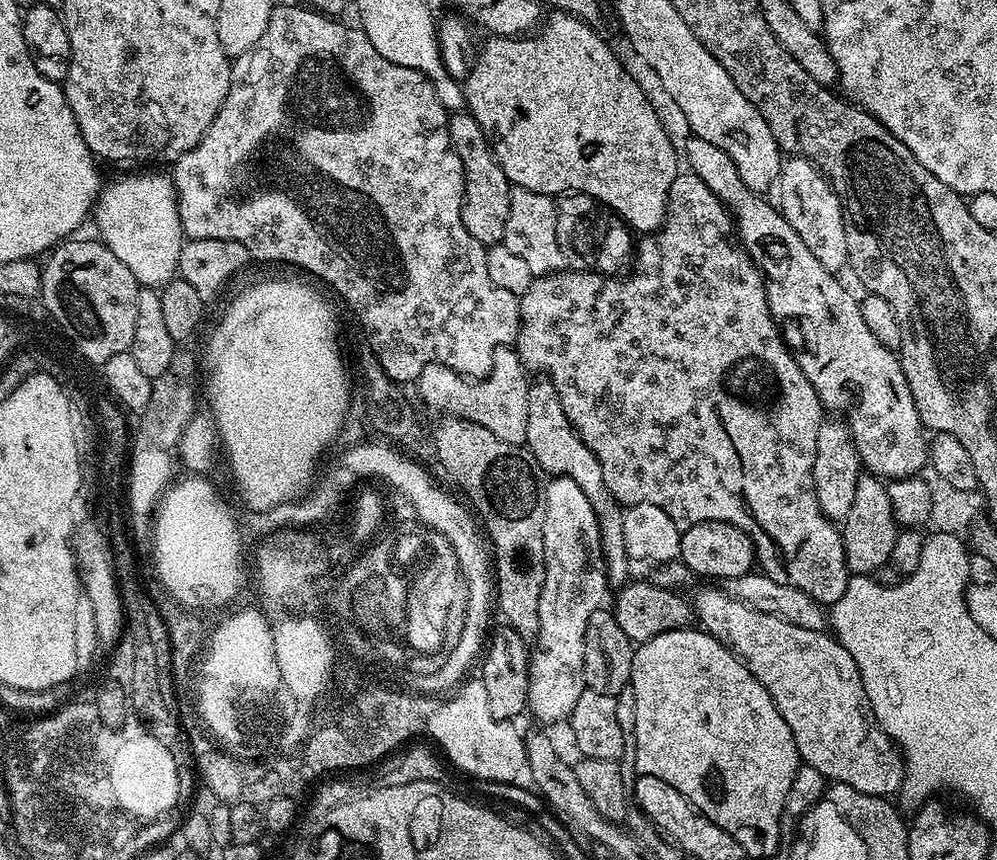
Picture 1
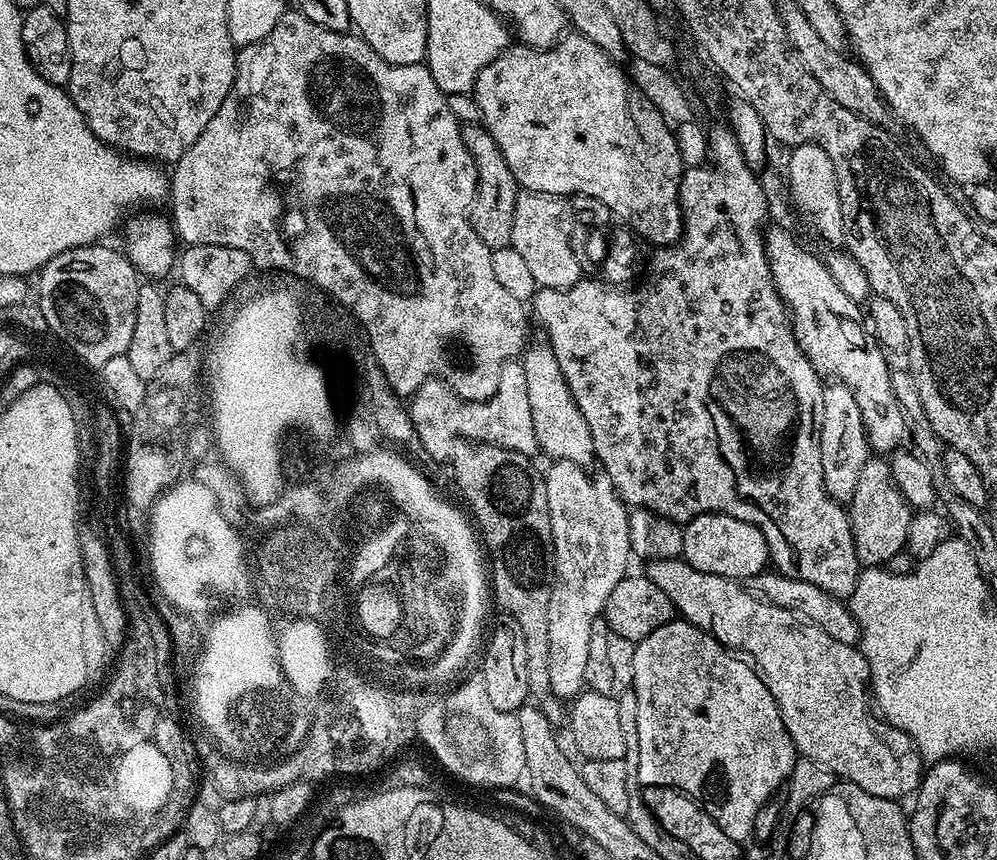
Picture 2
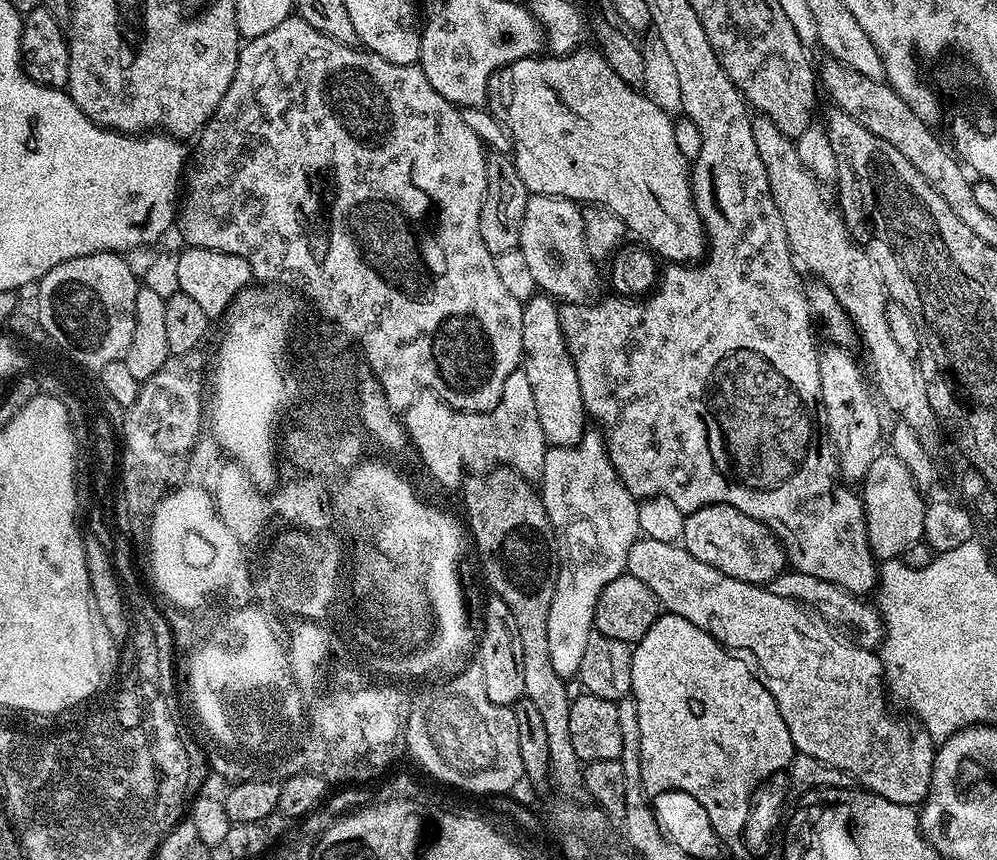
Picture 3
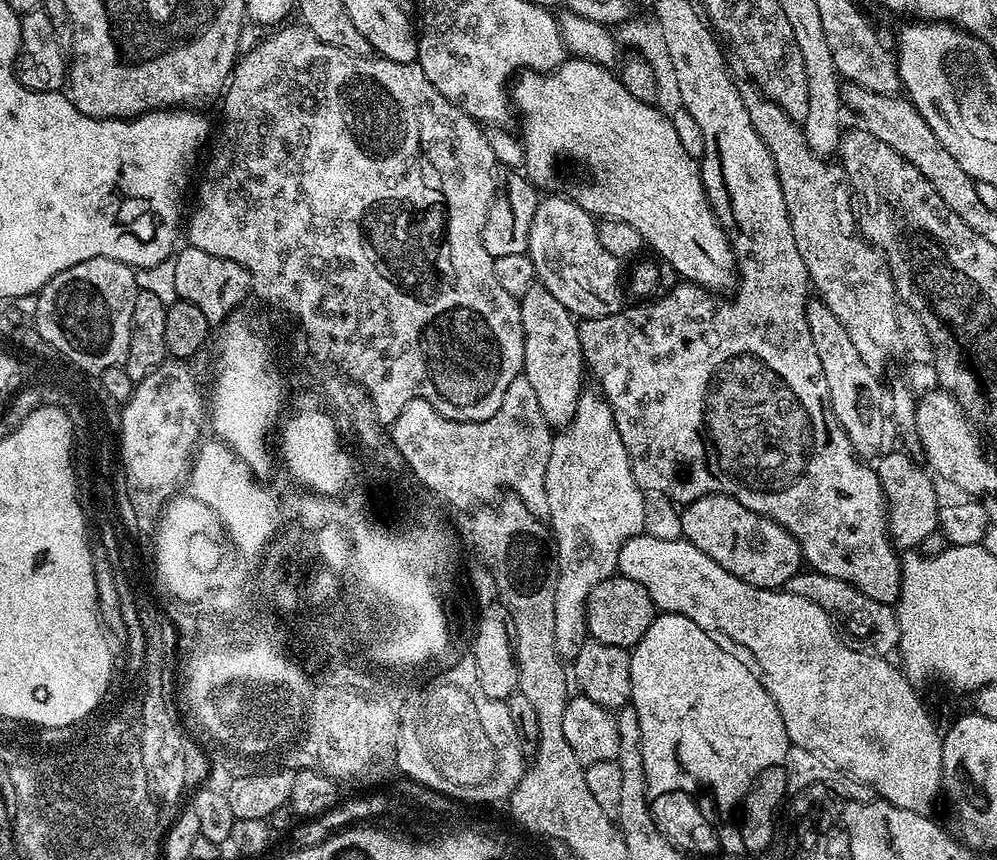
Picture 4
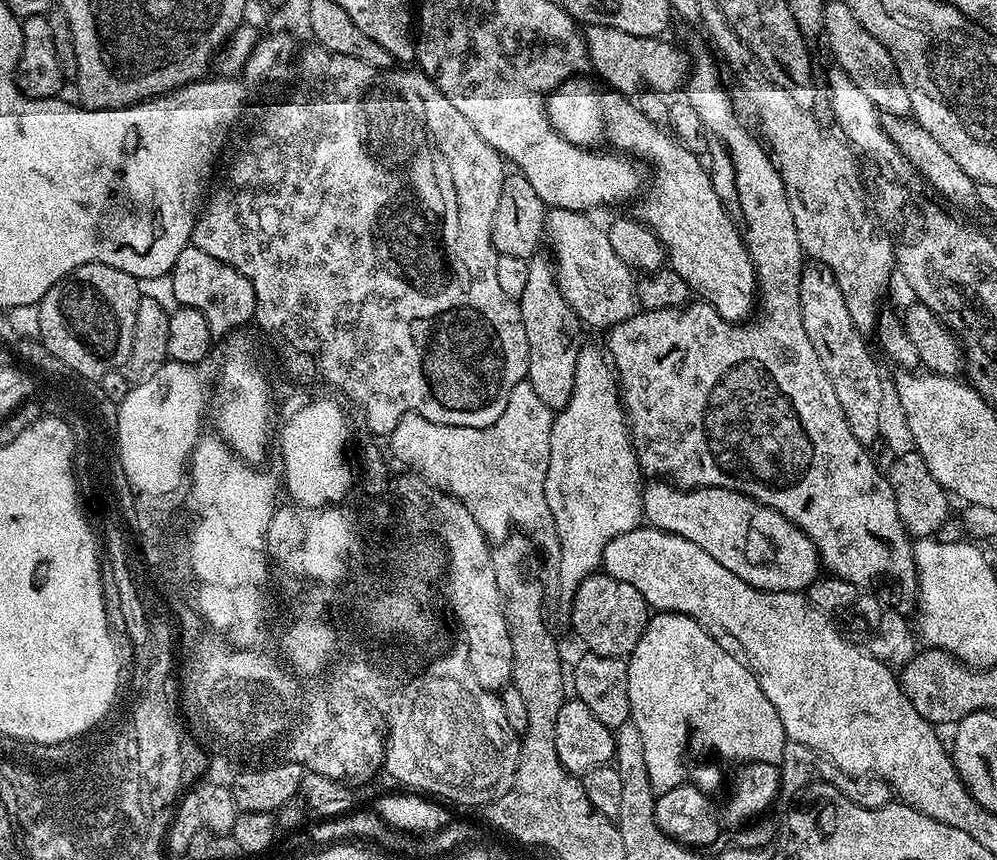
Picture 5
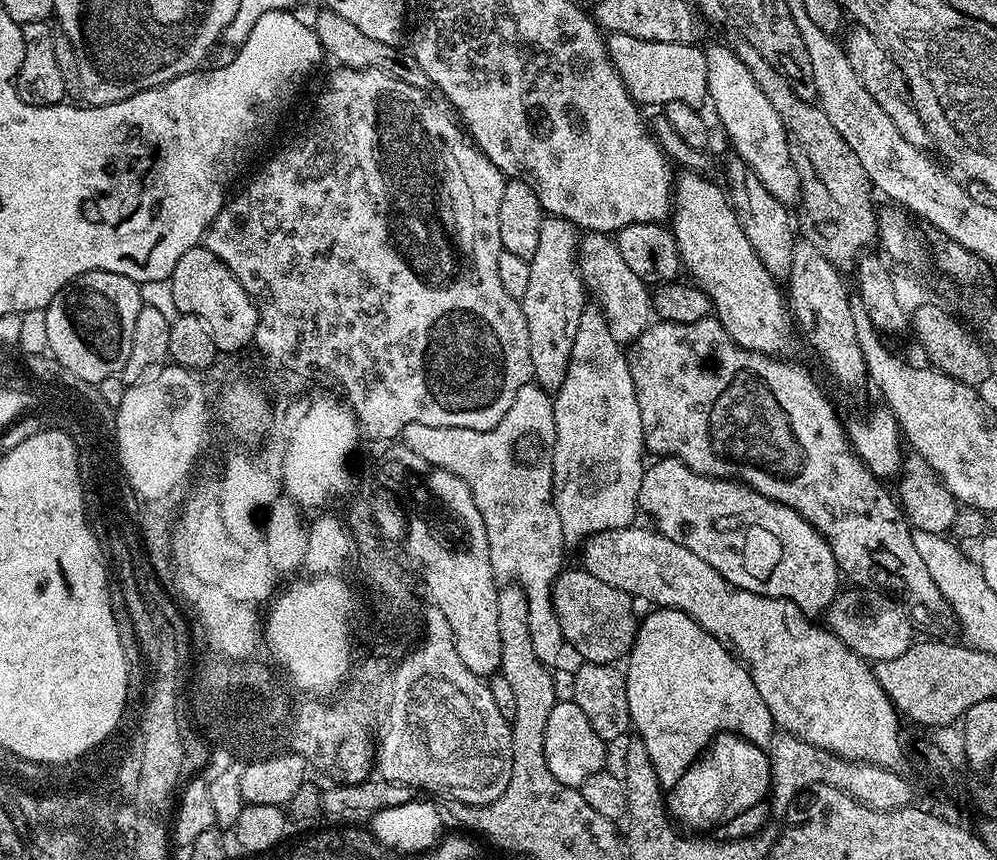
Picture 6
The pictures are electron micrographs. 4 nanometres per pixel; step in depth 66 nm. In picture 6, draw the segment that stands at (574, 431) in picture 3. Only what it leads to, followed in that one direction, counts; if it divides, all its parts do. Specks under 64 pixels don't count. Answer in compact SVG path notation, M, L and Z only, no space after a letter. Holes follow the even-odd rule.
M545 215L542 230L538 234L538 246L528 265L530 283L519 302L526 318L526 330L530 334L532 374L535 383L545 392L554 394L566 378L570 350L574 350L574 334L578 334L578 322L586 307L586 289L580 277L576 225L560 216Z

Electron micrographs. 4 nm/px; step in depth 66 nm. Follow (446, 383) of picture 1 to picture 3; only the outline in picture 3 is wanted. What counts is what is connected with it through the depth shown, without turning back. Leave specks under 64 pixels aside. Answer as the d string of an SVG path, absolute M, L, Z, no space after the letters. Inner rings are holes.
M523 370L506 378L498 406L489 412L459 412L432 392L419 392L412 405L402 412L402 423L411 447L416 447L424 468L444 488L459 489L462 484L460 467L468 470L491 470L507 466L529 478L543 473L544 459L550 447L538 423L534 393Z

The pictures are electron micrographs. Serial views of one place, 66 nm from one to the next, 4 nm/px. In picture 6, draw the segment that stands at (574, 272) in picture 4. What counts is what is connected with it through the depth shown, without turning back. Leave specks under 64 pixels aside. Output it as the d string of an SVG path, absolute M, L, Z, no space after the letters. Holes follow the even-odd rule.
M588 232L587 235L579 241L578 259L580 262L580 277L584 280L585 289L590 293L595 303L598 305L604 317L608 320L610 326L610 334L614 334L614 338L621 346L631 345L638 339L643 332L648 329L649 324L654 320L654 296L650 291L649 285L642 282L642 278L638 278L638 274L634 274L634 270L630 270L630 266L626 266L622 254L618 254L618 246L615 239L611 235L602 232Z

